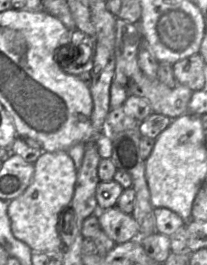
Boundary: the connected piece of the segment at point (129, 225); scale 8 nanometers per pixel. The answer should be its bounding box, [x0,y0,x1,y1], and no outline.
[95,206,139,245]

